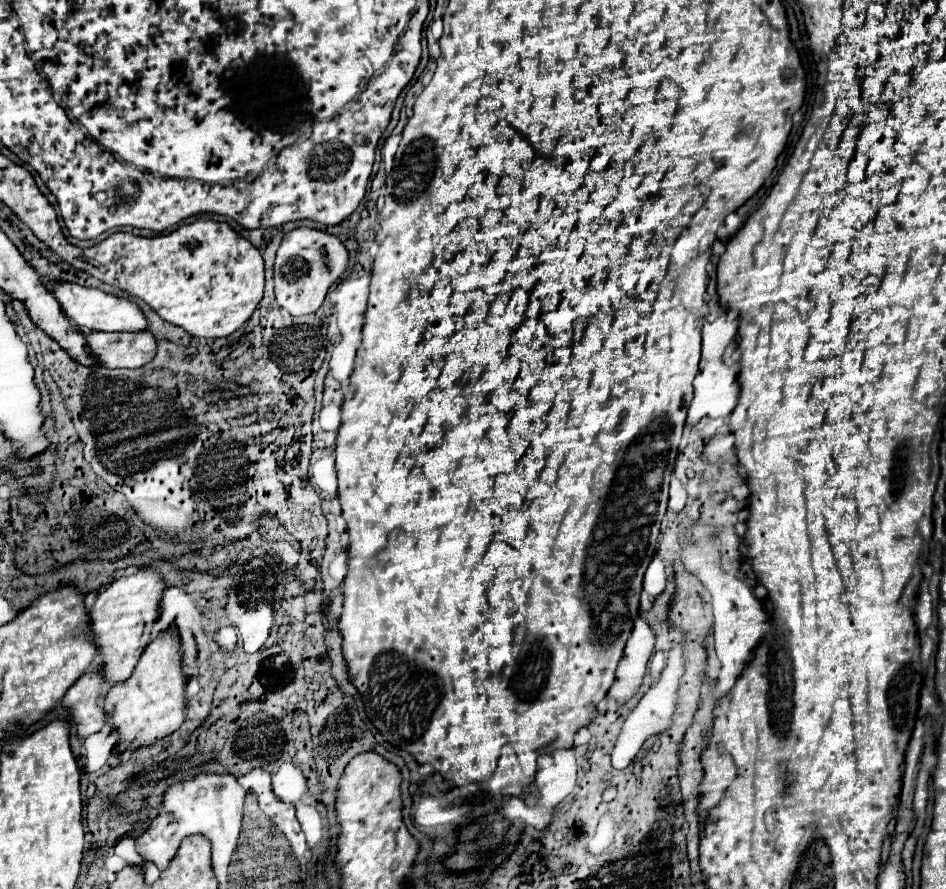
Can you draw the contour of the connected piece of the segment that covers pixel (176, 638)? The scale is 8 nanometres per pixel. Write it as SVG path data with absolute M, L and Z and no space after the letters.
M174 628L162 630L144 650L138 666L132 676L122 684L114 684L106 698L104 710L108 714L108 722L118 730L118 750L128 750L128 746L138 748L154 742L156 738L164 738L178 730L184 724L186 716L186 686L188 676L182 664L184 642L182 636Z

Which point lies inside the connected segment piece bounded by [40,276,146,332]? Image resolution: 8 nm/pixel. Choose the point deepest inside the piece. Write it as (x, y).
(91, 309)

